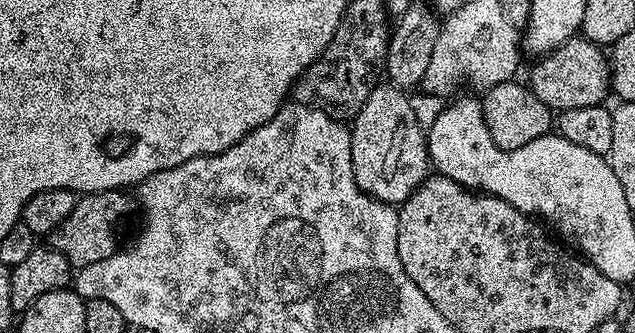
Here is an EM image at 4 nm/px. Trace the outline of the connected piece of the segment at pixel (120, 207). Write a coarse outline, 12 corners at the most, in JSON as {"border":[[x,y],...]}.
{"border":[[125,190],[90,192],[47,240],[80,270],[117,251]]}

